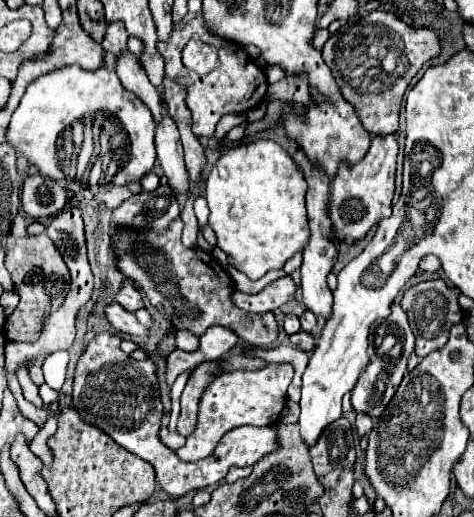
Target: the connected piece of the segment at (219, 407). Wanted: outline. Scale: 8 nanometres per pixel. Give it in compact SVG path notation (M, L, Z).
M287 363L269 364L261 371L233 371L215 379L203 393L199 403L199 419L193 435L187 437L187 443L177 449L179 459L199 461L209 457L215 451L215 445L221 441L223 433L251 425L255 427L270 426L277 423L281 409L287 401L287 387L293 379L293 367Z

